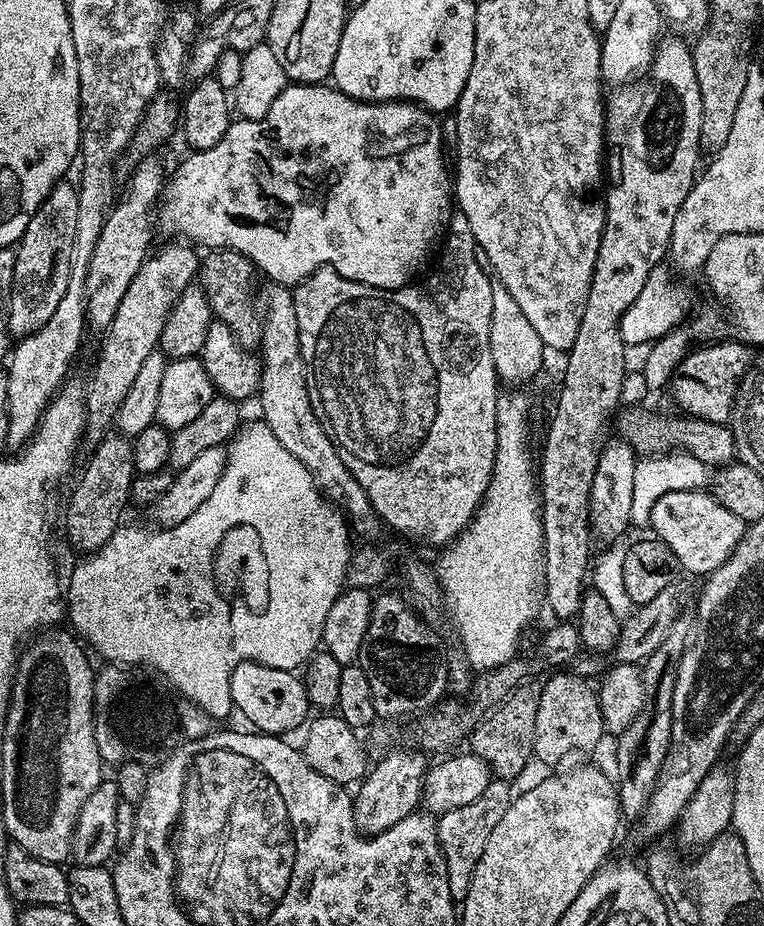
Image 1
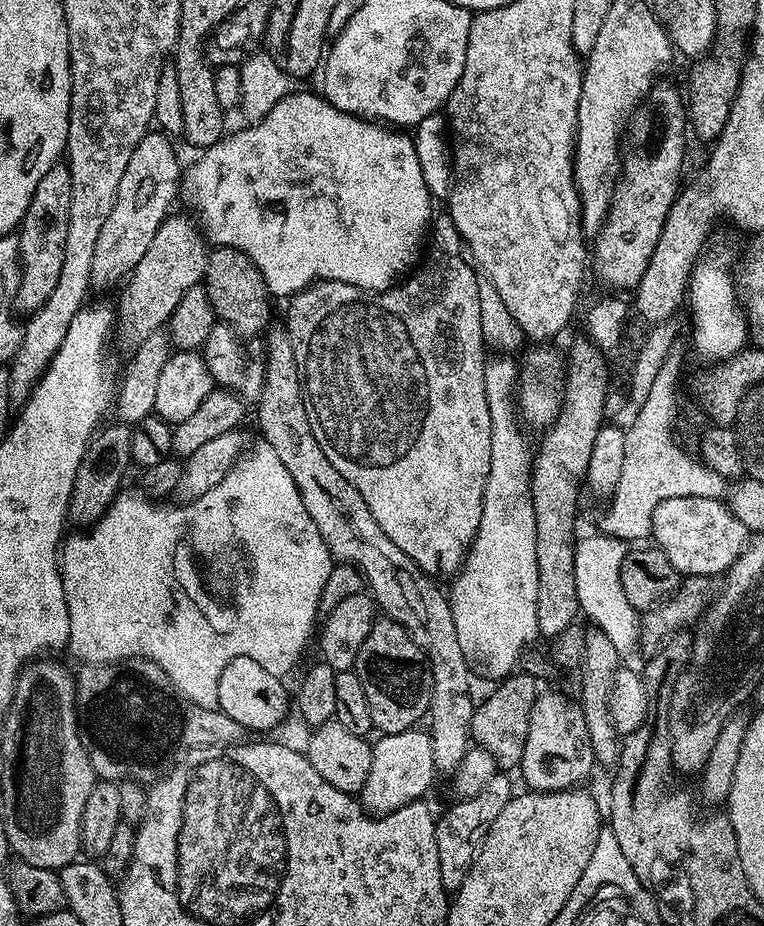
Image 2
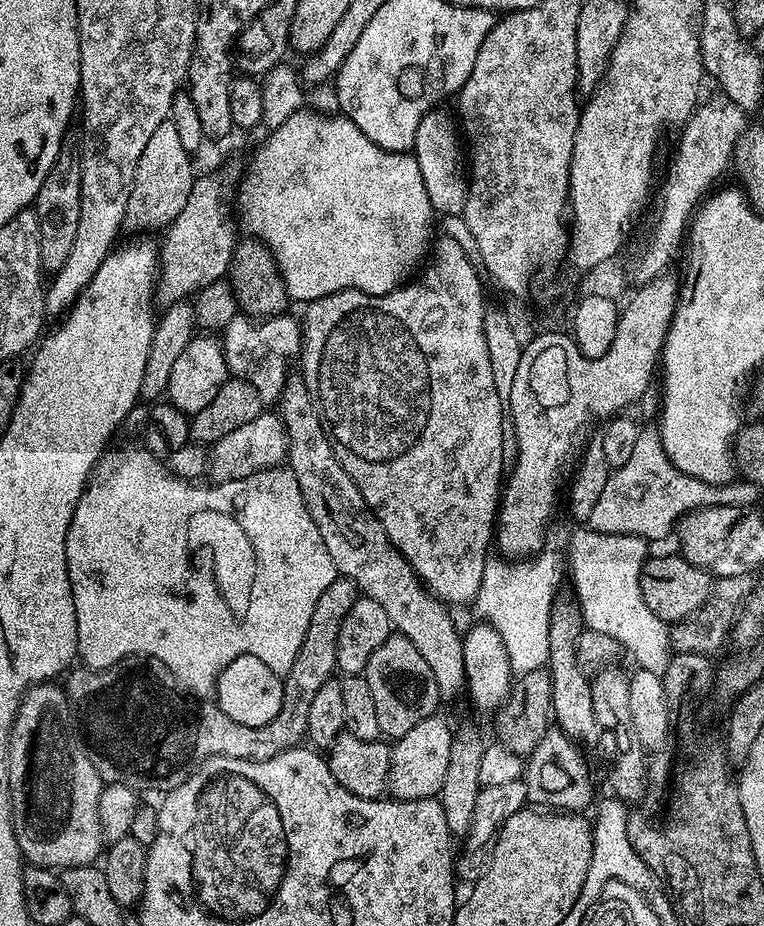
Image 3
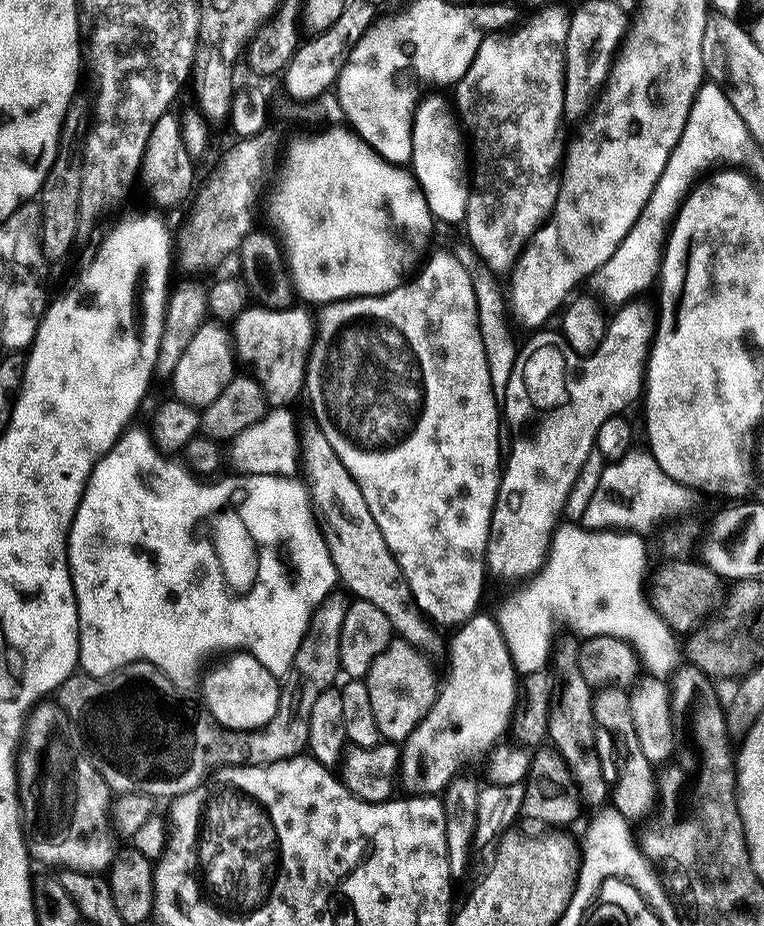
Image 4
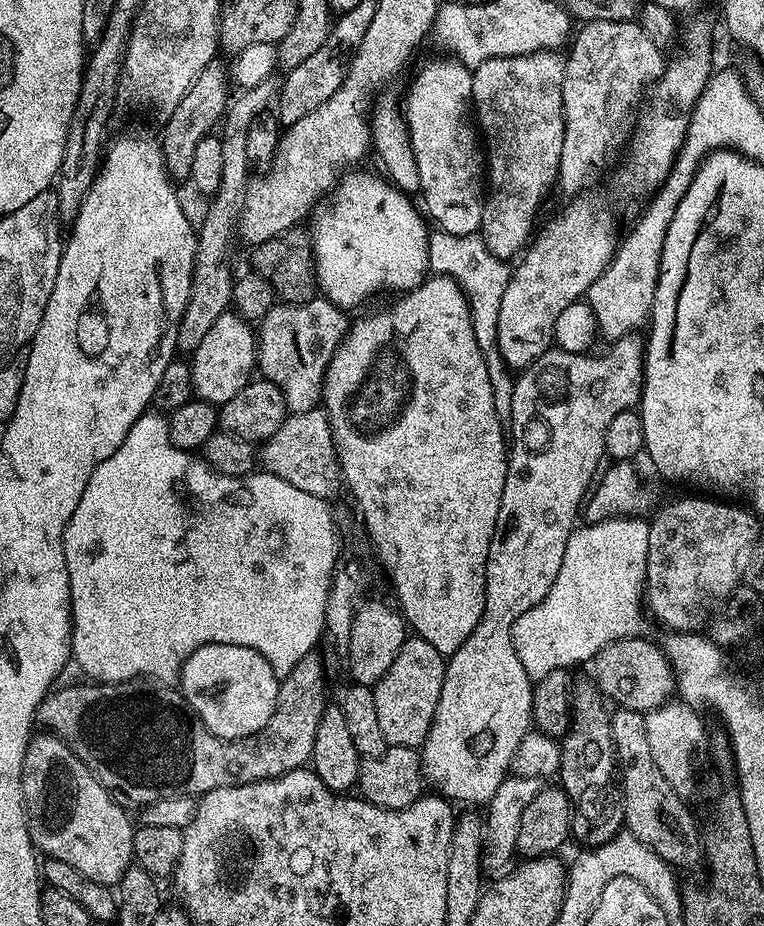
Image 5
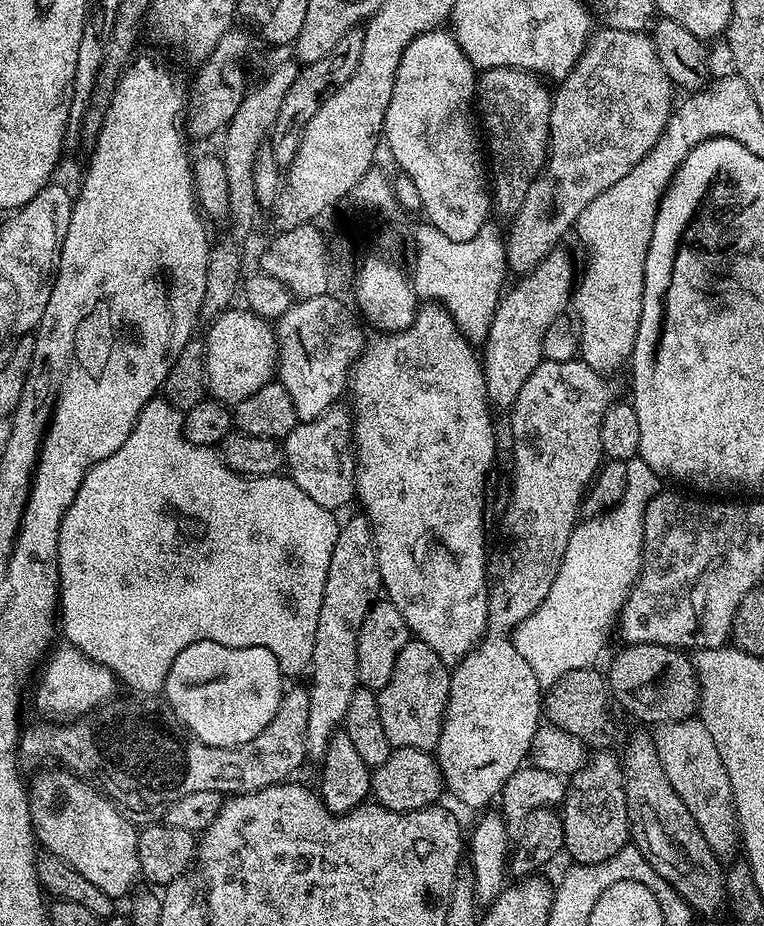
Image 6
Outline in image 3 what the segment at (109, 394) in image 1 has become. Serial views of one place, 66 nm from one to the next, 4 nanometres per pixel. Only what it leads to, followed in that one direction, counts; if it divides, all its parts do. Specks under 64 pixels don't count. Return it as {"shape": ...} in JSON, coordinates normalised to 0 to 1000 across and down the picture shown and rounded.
{"shape":[[[251,203],[243,222],[238,222],[233,235],[228,235],[213,252],[215,260],[207,263],[203,323],[208,327],[211,324],[211,329],[215,330],[229,328],[289,301],[304,284],[304,272],[312,262],[309,251],[312,252],[312,246],[306,241],[306,229],[301,220],[272,216],[272,212],[262,207],[262,203]]]}

